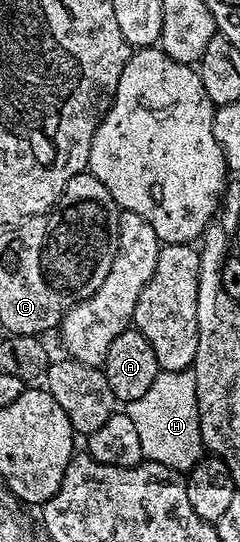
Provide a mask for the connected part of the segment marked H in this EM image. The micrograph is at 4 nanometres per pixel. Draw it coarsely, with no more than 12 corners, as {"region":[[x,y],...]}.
{"region":[[158,370],[128,403],[148,462],[203,458],[193,370]]}

